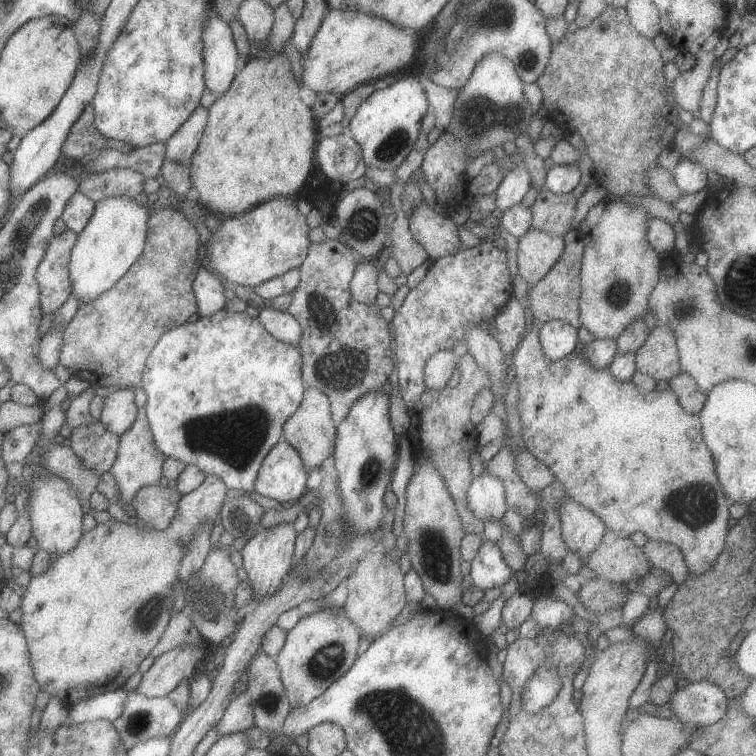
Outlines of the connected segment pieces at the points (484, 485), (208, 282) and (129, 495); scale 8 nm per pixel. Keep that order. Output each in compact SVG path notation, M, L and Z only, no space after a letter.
M485 470L477 478L473 478L467 492L470 512L476 514L482 522L485 519L502 523L507 511L504 483L500 478L488 474Z
M201 266L193 282L193 292L198 302L199 316L206 317L226 308L226 296L222 280Z
M140 408L136 414L134 424L119 437L119 450L109 470L118 484L118 492L120 492L120 501L123 504L132 504L134 496L138 494L140 488L148 486L148 484L156 484L163 475L163 466L166 456L160 452L158 446L153 439L152 429L145 411L145 408Z

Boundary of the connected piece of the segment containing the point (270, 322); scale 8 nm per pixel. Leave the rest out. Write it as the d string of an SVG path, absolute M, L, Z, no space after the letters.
M266 305L261 308L258 318L274 338L278 338L290 346L299 346L302 327L288 311L276 310Z

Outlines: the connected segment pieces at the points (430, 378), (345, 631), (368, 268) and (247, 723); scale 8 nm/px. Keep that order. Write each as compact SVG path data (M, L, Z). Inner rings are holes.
M439 350L428 360L424 368L426 390L442 392L448 388L451 376L458 367L459 358L453 350Z
M343 607L320 608L311 615L305 615L294 628L288 631L285 644L275 659L279 666L281 680L292 709L302 706L305 707L350 670L350 667L357 658L356 654L358 652L360 637L360 630L358 630L356 624L346 616Z
M360 260L350 283L350 292L352 292L354 300L358 300L366 306L375 304L379 292L378 274L380 272L375 261Z
M245 691L233 698L216 730L218 730L218 736L222 737L234 732L244 732L254 726L252 700Z

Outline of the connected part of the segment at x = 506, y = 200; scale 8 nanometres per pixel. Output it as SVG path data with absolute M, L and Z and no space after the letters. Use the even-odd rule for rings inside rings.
M523 163L508 171L496 190L496 213L500 214L522 202L532 184L532 176Z

